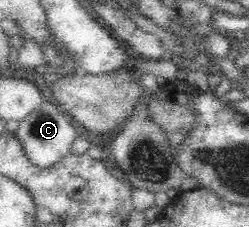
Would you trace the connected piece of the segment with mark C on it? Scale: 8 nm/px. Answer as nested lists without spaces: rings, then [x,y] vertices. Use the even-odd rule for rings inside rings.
[[[46,98],[32,113],[19,122],[16,136],[21,140],[25,153],[34,164],[38,164],[40,168],[46,167],[71,152],[71,146],[77,133],[70,121],[71,118],[64,111],[61,111],[59,104]]]

